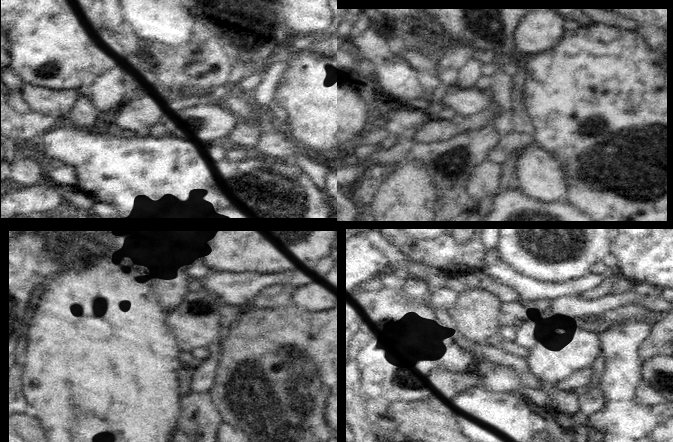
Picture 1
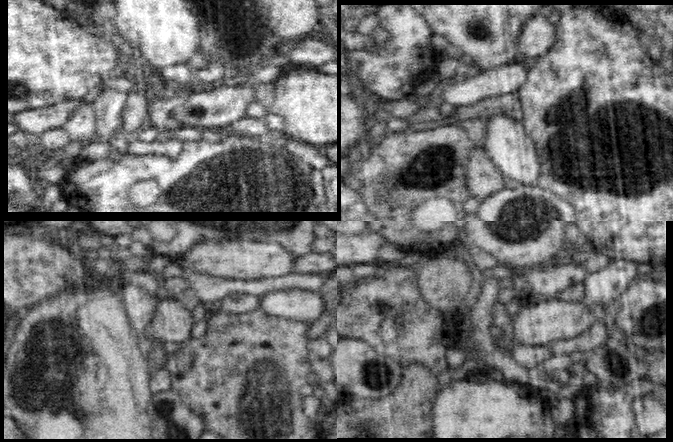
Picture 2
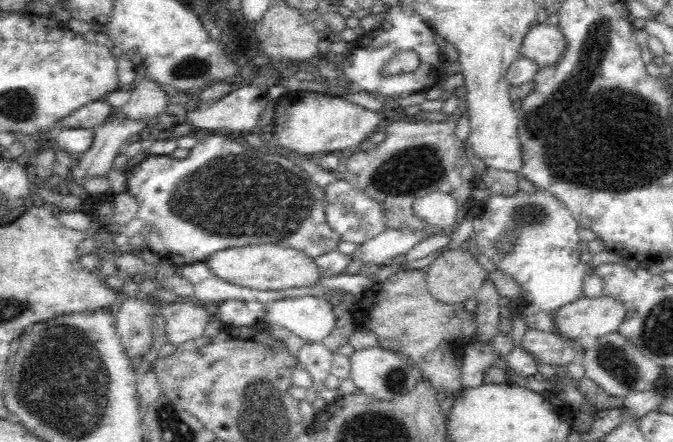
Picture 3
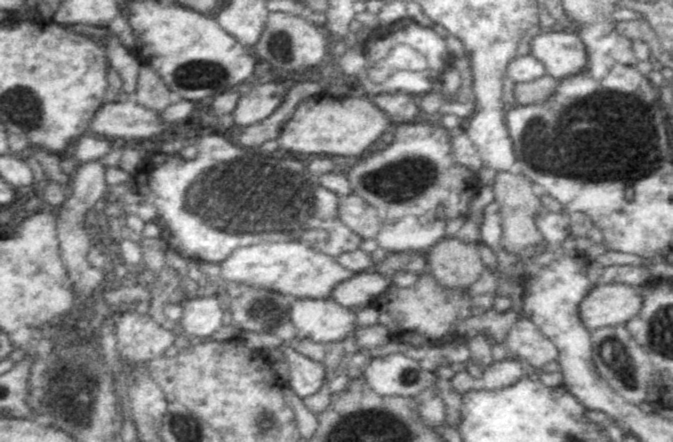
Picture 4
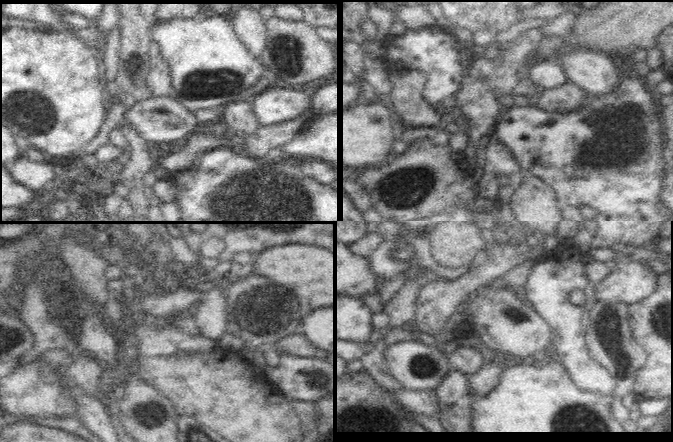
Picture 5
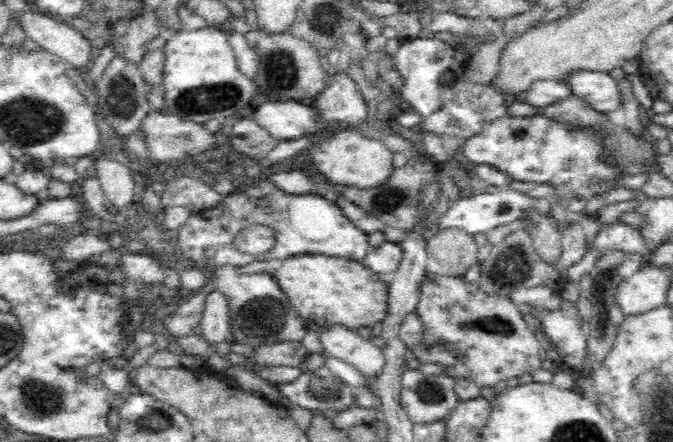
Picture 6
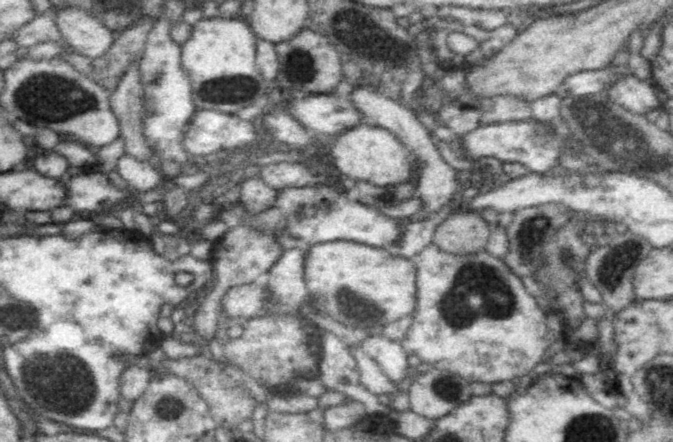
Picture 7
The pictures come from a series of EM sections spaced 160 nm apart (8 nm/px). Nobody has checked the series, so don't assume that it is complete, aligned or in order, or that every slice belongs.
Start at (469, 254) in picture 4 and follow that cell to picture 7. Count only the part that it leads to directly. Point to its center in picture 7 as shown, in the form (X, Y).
(464, 233)

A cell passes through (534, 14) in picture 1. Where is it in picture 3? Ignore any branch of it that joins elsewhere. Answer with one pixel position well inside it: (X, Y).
(546, 44)

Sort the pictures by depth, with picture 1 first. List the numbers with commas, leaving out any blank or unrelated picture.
1, 2, 3, 4, 5, 6, 7

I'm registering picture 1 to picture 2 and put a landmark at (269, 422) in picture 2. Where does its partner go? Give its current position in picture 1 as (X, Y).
(301, 423)

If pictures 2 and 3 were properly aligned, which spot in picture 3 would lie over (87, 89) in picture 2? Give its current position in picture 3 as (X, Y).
(79, 98)

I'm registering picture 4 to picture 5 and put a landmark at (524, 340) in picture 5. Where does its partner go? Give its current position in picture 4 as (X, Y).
(526, 350)

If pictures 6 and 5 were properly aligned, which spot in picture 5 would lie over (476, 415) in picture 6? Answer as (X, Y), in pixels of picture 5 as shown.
(482, 395)

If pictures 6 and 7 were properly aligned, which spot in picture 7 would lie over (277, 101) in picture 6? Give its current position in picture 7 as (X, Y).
(288, 89)

